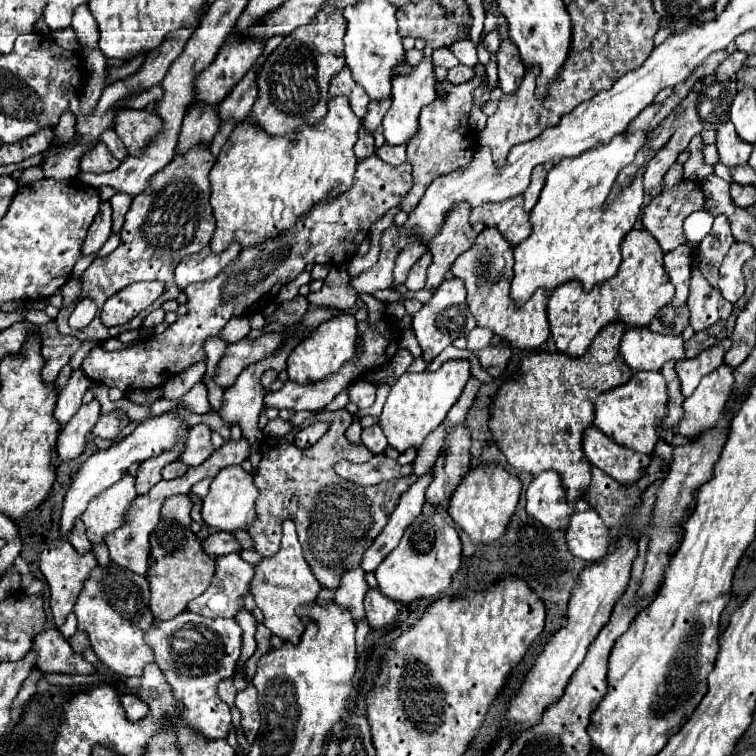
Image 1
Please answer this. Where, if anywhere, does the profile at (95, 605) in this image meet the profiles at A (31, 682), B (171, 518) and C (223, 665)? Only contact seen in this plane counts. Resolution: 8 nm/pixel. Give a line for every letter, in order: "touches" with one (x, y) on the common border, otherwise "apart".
A: apart
B: touches (149, 598)
C: touches (147, 643)

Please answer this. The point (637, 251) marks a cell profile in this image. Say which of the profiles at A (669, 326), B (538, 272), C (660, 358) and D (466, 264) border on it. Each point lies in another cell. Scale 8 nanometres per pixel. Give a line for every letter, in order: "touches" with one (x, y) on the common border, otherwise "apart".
A: touches (657, 312)
B: touches (599, 283)
C: touches (637, 326)
D: touches (547, 315)

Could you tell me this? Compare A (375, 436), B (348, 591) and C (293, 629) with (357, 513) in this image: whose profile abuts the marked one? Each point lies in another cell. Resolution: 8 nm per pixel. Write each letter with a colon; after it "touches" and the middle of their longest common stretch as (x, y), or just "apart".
A: touches (365, 446)
B: touches (343, 573)
C: touches (301, 549)

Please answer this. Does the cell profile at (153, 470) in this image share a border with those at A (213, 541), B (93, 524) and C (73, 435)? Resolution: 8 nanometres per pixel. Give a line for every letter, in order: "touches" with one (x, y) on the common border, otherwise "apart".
A: apart
B: touches (134, 485)
C: apart

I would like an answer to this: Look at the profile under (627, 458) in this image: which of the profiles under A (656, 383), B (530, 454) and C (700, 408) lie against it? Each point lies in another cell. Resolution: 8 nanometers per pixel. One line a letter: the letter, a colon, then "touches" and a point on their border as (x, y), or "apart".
A: touches (618, 442)
B: touches (583, 449)
C: apart

